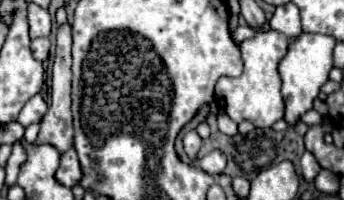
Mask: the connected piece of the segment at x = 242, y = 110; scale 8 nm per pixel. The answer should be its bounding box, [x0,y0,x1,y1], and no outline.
[216,30,288,128]

